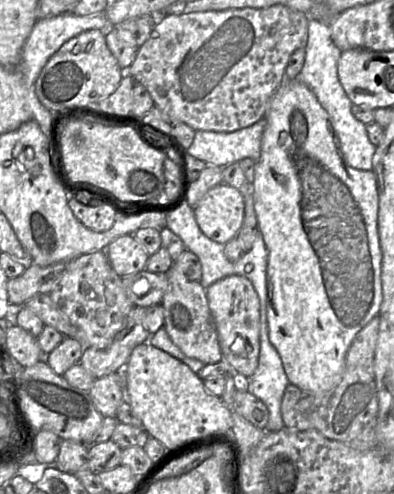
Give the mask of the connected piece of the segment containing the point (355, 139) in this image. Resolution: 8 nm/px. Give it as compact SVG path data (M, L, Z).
M309 20L305 52L305 61L297 78L312 90L328 113L347 164L355 169L373 171L372 159L376 146L368 138L366 125L358 121L352 114L353 104L339 81L337 67L342 52L332 40L330 25L317 20Z

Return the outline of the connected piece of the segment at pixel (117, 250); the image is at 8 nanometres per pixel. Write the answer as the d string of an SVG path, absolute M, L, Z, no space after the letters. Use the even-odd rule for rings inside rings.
M134 235L116 238L107 246L106 254L119 276L129 276L146 269L150 256Z

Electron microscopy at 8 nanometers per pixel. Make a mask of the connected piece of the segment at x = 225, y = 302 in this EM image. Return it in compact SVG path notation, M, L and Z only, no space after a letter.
M226 276L206 289L209 309L217 331L222 358L232 371L251 377L260 351L260 303L252 283L244 276Z

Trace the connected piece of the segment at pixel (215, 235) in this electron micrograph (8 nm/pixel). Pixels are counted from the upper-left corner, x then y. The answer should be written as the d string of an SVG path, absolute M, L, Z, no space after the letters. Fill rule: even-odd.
M220 183L205 193L193 211L201 231L209 239L226 244L241 229L244 209L242 194L236 188Z

